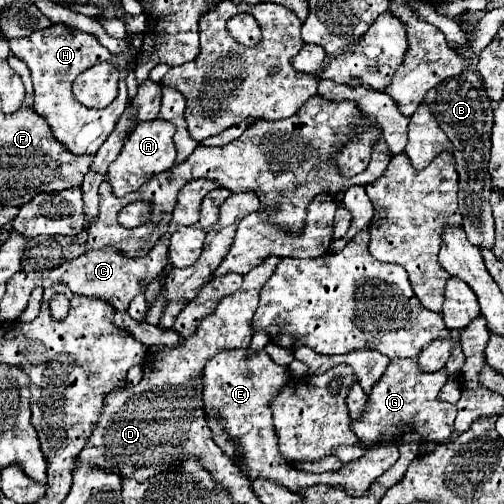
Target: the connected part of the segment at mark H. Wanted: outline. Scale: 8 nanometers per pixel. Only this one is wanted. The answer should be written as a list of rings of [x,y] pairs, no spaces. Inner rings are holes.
[[[52,25],[42,31],[34,31],[30,37],[22,39],[12,39],[10,41],[10,51],[24,63],[28,63],[30,75],[32,75],[32,85],[34,85],[34,111],[46,119],[46,123],[52,129],[52,135],[66,147],[66,151],[74,155],[94,155],[100,145],[108,139],[110,131],[114,131],[114,125],[118,117],[124,113],[128,105],[128,95],[126,95],[126,67],[130,61],[136,57],[138,51],[130,46],[122,55],[112,55],[106,47],[102,47],[94,35],[78,31],[68,25]],[[100,61],[110,61],[118,65],[122,77],[120,77],[120,91],[118,97],[104,109],[88,109],[80,105],[72,93],[72,81],[88,67]]]

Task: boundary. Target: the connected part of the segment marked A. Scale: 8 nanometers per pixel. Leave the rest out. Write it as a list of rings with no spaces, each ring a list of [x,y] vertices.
[[[154,119],[154,121],[146,121],[146,123],[136,125],[136,129],[128,135],[126,145],[120,151],[118,159],[108,167],[108,181],[110,181],[116,197],[138,191],[154,175],[174,167],[174,161],[176,161],[176,147],[172,141],[174,131],[176,131],[176,127],[168,121],[162,121],[162,119]]]

